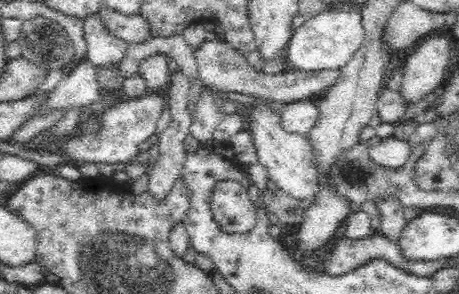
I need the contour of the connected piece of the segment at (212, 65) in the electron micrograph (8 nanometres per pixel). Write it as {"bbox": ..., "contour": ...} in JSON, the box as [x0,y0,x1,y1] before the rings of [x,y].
{"bbox":[193,39,339,104],"contour":[[[215,39],[205,41],[193,51],[193,56],[198,62],[198,76],[206,86],[212,90],[220,92],[241,92],[241,94],[250,94],[257,98],[273,100],[273,102],[285,102],[289,104],[295,101],[309,99],[313,94],[319,94],[321,90],[329,87],[339,73],[336,71],[295,71],[287,70],[283,73],[270,75],[267,73],[255,72],[251,63],[238,51],[231,47],[225,40]]]}

